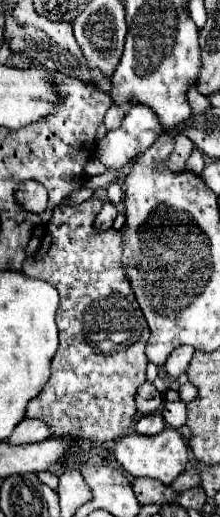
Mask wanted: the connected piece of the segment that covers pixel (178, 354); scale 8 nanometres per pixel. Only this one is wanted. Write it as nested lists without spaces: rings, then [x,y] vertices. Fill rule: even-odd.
[[[185,345],[173,349],[173,351],[169,353],[165,365],[163,365],[165,371],[167,371],[171,377],[179,377],[181,373],[187,371],[187,365],[189,365],[193,353],[195,353],[195,349],[193,349],[193,347],[185,347]]]

